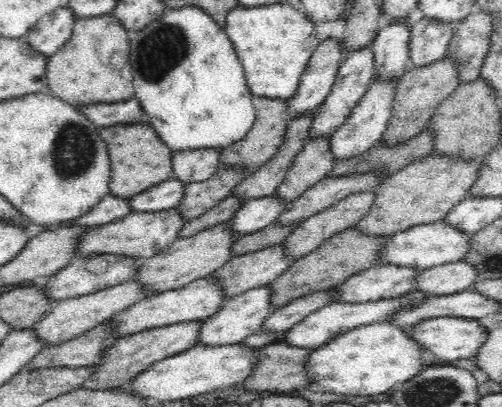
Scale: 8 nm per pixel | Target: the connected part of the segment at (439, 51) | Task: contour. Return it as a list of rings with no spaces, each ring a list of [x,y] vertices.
[[[424,17],[409,30],[410,66],[423,67],[446,57],[455,25]]]

